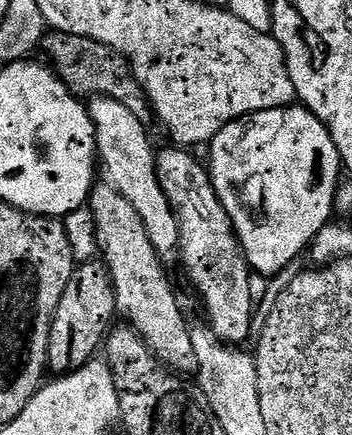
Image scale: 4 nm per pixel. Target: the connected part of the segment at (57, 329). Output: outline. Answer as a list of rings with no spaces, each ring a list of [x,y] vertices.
[[[84,261],[77,266],[70,277],[70,285],[66,285],[66,293],[62,293],[62,301],[58,301],[58,309],[54,313],[54,321],[50,325],[50,341],[48,342],[48,371],[53,376],[68,375],[72,371],[82,369],[87,363],[97,358],[96,350],[105,346],[108,332],[117,322],[116,290],[108,268],[100,261]]]

